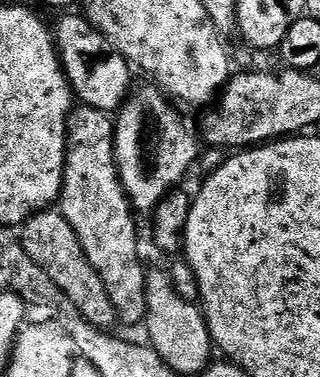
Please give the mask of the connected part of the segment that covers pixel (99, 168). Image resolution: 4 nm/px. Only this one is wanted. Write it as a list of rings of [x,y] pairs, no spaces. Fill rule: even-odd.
[[[89,106],[79,107],[71,117],[66,166],[69,177],[76,180],[79,189],[74,194],[72,185],[65,185],[58,208],[79,235],[87,257],[105,283],[117,321],[121,325],[136,326],[147,319],[146,270],[142,268],[137,252],[138,226],[134,209],[119,177],[111,120],[101,109]],[[88,166],[95,173],[91,182],[88,180]]]

